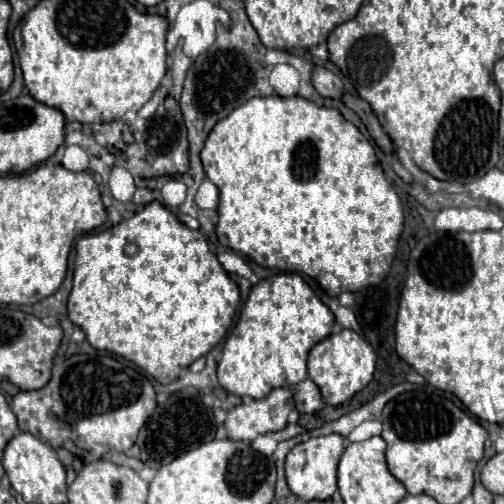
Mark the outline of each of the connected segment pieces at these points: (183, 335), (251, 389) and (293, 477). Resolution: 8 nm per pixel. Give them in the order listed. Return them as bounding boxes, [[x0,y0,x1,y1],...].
[[68,201,238,385],[218,273,334,399],[286,433,344,501]]

